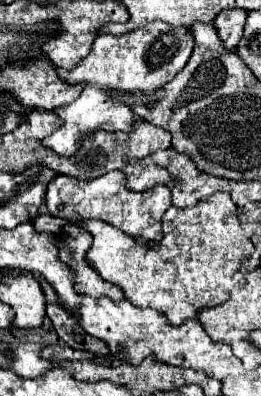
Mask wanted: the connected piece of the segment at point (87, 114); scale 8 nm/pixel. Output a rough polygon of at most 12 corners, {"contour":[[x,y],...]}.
{"contour":[[186,26],[98,36],[68,74],[84,84],[44,140],[72,156],[84,134],[130,132],[112,94],[154,94],[194,50]]}

